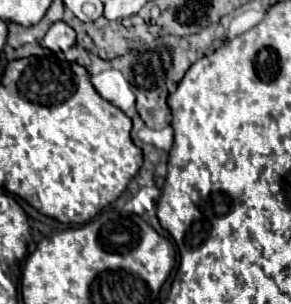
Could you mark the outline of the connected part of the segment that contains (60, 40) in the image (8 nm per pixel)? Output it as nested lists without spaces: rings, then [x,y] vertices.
[[[56,22],[42,38],[40,46],[52,52],[66,52],[74,42],[76,42],[76,32],[66,22]]]

